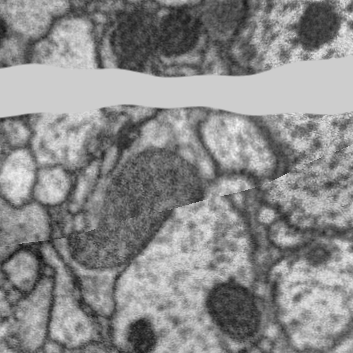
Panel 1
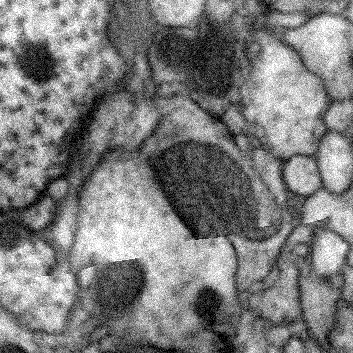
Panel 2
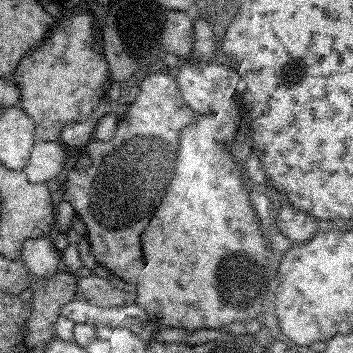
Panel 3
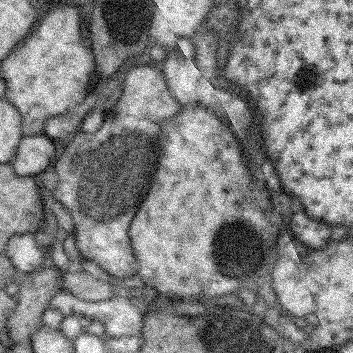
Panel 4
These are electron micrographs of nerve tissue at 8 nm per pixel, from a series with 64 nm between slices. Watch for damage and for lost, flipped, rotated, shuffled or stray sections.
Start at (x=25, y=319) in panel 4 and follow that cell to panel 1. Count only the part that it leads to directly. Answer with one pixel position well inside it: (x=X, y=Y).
(x=30, y=312)

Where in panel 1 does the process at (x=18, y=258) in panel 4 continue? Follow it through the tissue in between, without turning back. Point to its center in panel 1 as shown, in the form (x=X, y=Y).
(x=22, y=269)

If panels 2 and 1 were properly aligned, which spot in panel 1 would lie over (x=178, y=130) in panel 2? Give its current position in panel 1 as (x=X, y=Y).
(x=176, y=141)

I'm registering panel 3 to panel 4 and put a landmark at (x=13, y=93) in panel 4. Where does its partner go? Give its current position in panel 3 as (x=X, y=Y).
(x=27, y=98)

